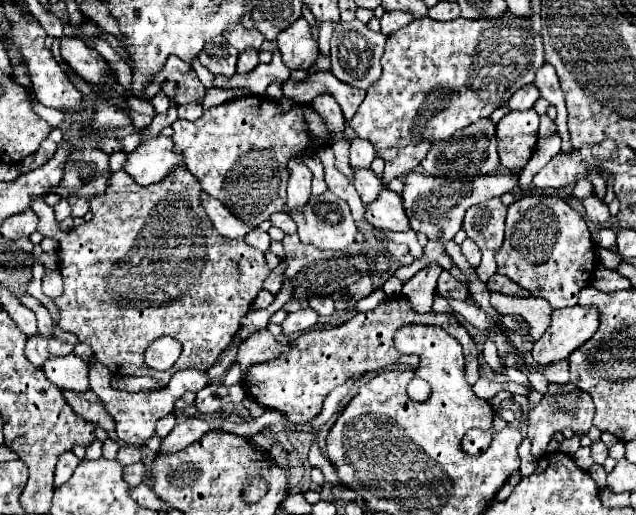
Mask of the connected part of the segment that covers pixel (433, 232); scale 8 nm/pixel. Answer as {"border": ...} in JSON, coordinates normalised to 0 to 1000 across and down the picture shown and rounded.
{"border":[[[642,336],[635,348],[632,367],[632,398],[645,425],[645,441],[654,452],[667,452],[673,464],[704,472],[726,441],[730,414],[736,402],[767,390],[774,383],[786,383],[805,371],[811,359],[811,336],[802,340],[755,340],[755,344],[726,344],[726,348],[704,348],[704,344],[676,344],[667,336]]]}

